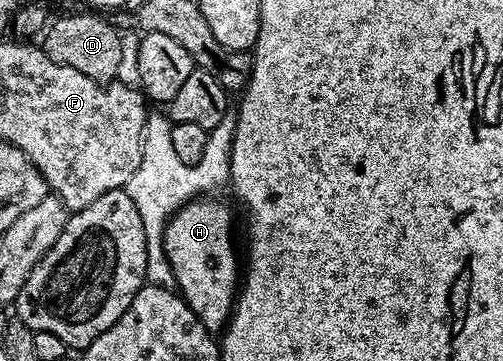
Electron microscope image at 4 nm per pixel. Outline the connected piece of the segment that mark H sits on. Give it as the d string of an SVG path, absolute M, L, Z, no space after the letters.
M201 196L172 215L168 227L164 229L164 251L180 297L192 309L194 316L202 320L206 329L220 332L228 325L232 307L238 297L238 270L236 274L236 250L232 247L232 210L226 203L212 197L216 196Z

